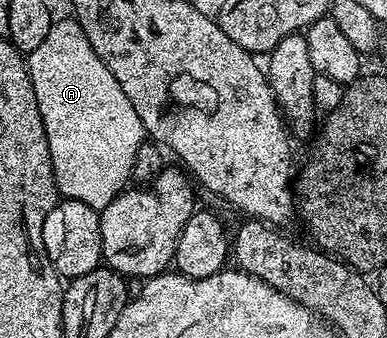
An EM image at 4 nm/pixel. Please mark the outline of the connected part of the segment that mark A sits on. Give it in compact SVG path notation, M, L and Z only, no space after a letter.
M75 18L68 19L54 19L51 30L47 30L47 38L43 38L35 51L28 53L29 77L39 106L39 118L43 118L58 193L64 199L87 202L87 206L100 210L126 191L135 166L135 154L139 154L147 137L139 114L135 114L135 106L131 106L127 94L123 94L123 86L115 82L115 74L107 70L103 58L99 58L91 42L87 42L81 23Z

